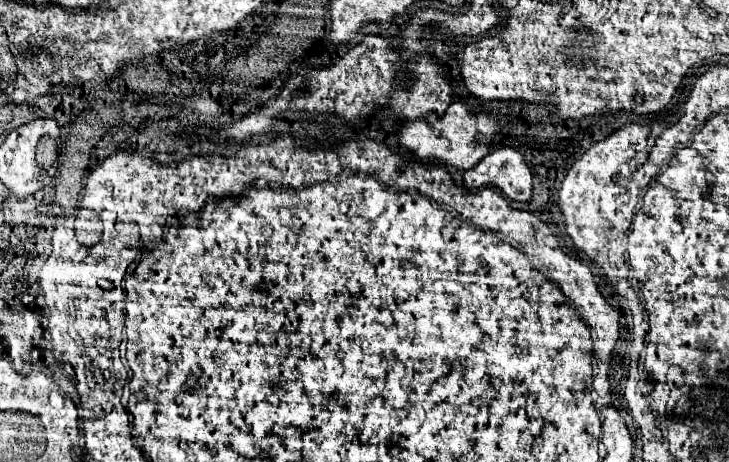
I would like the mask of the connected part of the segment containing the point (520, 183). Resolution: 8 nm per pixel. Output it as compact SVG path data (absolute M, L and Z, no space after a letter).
M503 146L487 154L475 168L465 172L463 180L467 188L493 186L515 202L531 200L533 190L531 168L525 162L525 158L515 148L509 146Z

